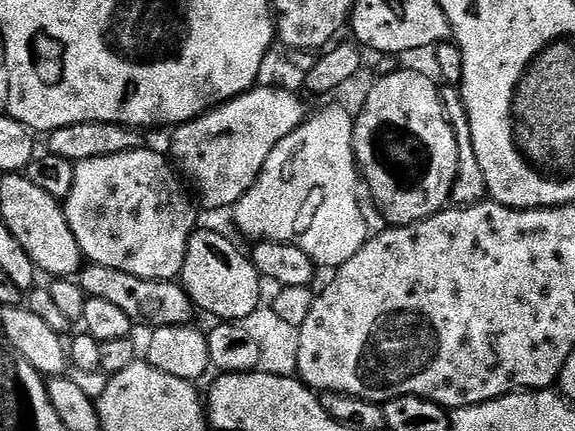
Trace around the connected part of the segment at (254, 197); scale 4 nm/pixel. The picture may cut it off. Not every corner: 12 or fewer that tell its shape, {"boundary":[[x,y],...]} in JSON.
{"boundary":[[308,116],[233,205],[336,271],[367,240],[354,118]]}

